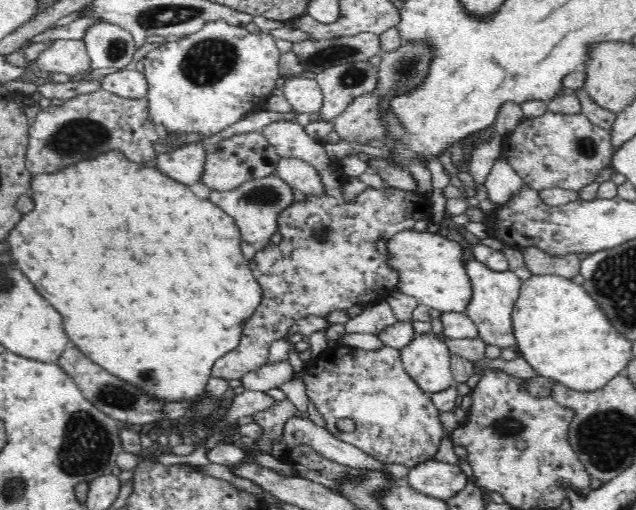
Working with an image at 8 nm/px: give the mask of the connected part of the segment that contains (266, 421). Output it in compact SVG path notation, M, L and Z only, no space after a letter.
M278 401L278 405L274 409L264 409L264 411L256 411L251 413L264 431L262 439L259 442L254 441L257 447L264 453L270 453L272 441L280 441L283 439L283 426L290 417L296 416L296 409L290 401Z

